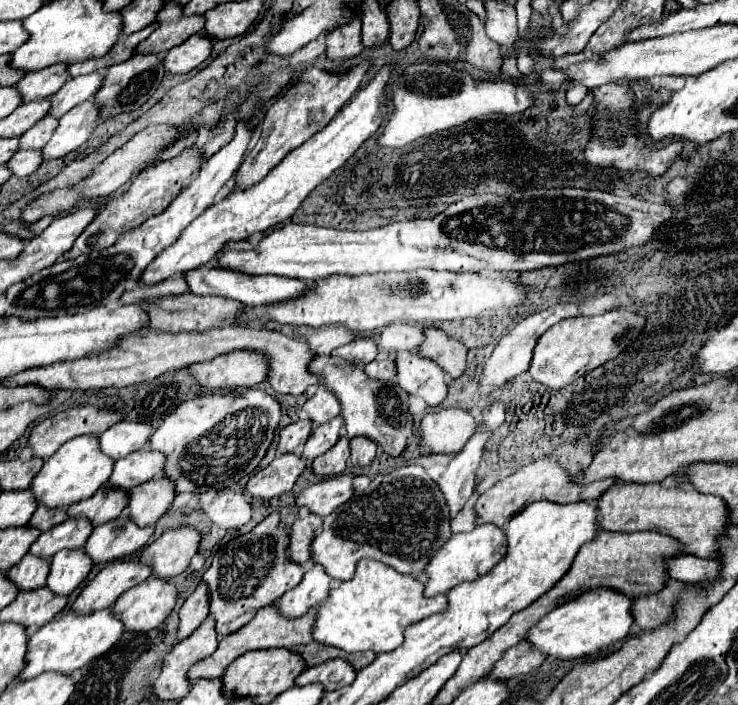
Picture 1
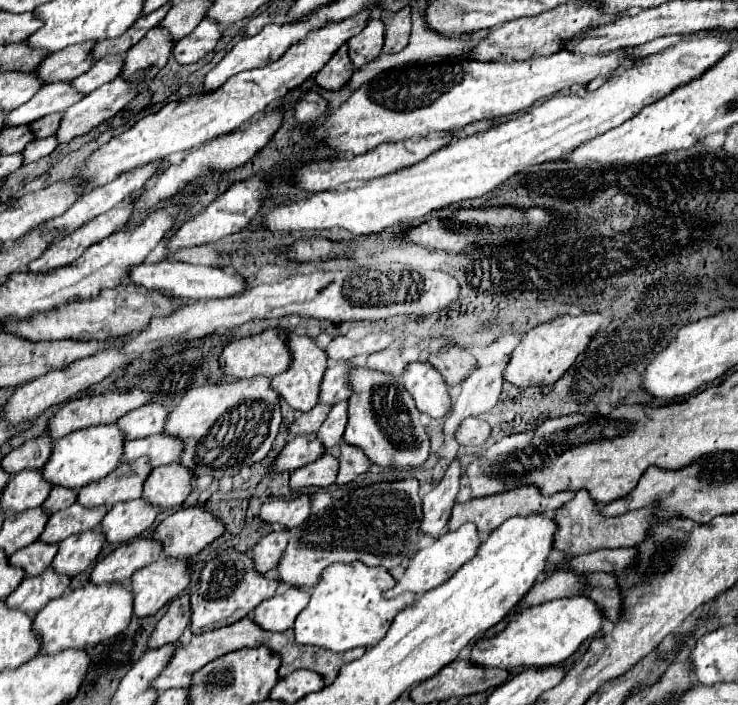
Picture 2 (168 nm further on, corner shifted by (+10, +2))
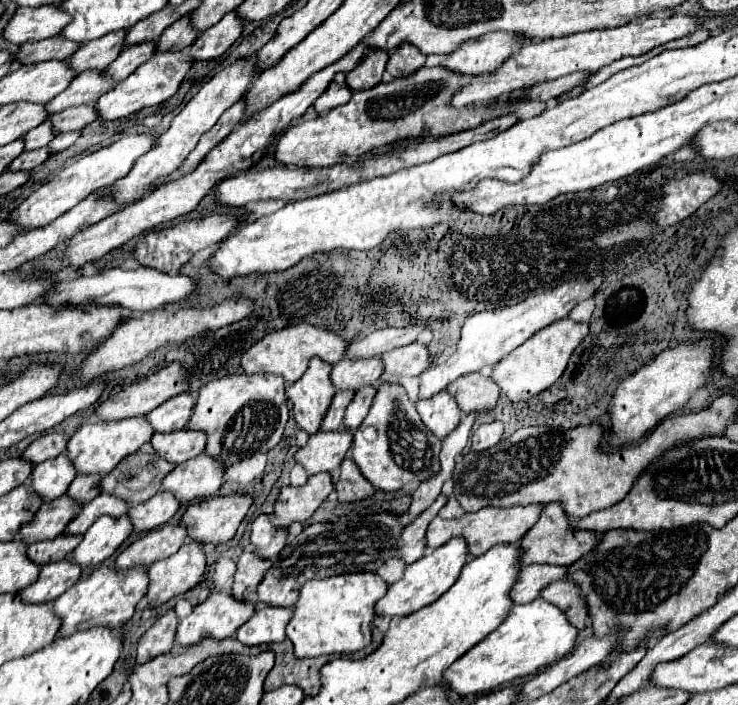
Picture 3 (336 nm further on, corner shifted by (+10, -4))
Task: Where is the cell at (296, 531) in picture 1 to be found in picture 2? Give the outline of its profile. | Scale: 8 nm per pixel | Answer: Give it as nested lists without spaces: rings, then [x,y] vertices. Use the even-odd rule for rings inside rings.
[[[289,529],[271,531],[253,547],[253,559],[257,571],[267,573],[277,567],[277,561],[281,561],[281,553],[285,553],[285,541],[289,541],[289,533],[291,533]]]

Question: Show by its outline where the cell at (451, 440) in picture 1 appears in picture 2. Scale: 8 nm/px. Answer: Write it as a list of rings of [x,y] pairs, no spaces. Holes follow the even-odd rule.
[[[469,417],[459,425],[455,437],[459,445],[481,445],[489,437],[489,433],[491,433],[491,427],[487,421]]]

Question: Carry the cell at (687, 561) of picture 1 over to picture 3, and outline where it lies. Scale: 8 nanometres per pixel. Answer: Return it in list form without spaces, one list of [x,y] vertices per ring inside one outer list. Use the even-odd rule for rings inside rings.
[[[529,565],[521,569],[521,575],[517,577],[517,583],[513,585],[513,591],[509,597],[513,603],[531,603],[533,599],[539,597],[541,587],[565,579],[567,571],[565,567],[555,567],[555,565]]]

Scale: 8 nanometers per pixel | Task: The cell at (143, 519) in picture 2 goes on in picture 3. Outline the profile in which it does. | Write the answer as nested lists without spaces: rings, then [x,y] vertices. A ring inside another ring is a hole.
[[[159,491],[153,499],[135,505],[129,509],[129,517],[135,525],[135,531],[151,531],[155,527],[165,525],[181,507],[181,503],[169,493],[169,491]]]

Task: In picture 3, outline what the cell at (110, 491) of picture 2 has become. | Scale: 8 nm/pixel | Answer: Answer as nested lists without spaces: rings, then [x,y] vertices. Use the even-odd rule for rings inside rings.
[[[147,443],[133,455],[127,455],[113,473],[103,477],[101,491],[117,495],[129,505],[145,503],[161,489],[161,481],[169,471],[173,471],[173,463],[161,459]]]

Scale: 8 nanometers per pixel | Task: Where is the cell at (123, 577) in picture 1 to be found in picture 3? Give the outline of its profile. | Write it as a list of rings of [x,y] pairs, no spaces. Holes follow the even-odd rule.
[[[177,521],[177,523],[165,523],[163,527],[157,527],[137,541],[133,541],[119,557],[115,567],[117,569],[127,569],[131,565],[151,565],[159,559],[171,557],[173,553],[179,551],[179,547],[187,541],[187,527]]]

